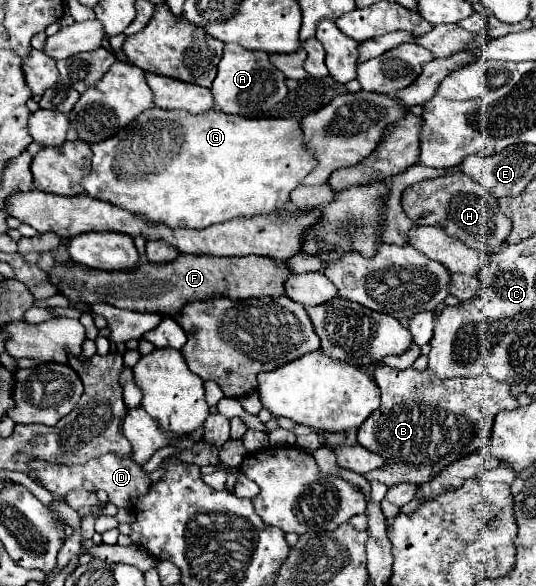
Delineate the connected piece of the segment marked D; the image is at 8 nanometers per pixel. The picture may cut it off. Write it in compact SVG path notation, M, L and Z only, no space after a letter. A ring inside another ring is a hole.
M114 452L104 454L104 456L98 456L98 458L92 458L86 464L74 464L74 466L50 464L50 462L44 462L44 460L38 460L38 458L32 460L28 466L34 472L38 484L42 488L46 488L48 492L56 494L56 498L52 500L50 506L52 504L57 505L61 502L66 503L64 498L72 490L88 490L88 492L104 490L114 506L118 506L118 508L120 506L134 508L136 502L138 502L138 498L144 496L150 490L150 486L152 486L150 474L144 472L144 468L132 456L118 456Z

